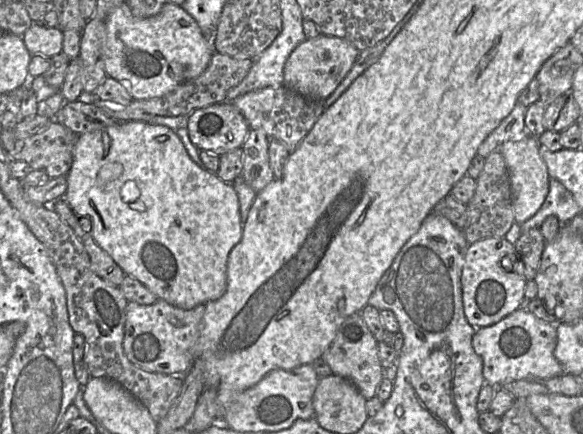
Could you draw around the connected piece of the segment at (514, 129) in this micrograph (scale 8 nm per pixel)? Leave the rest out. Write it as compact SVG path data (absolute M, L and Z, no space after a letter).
M517 102L508 116L484 139L477 154L487 157L509 140L516 140L525 134L525 114L528 107Z

